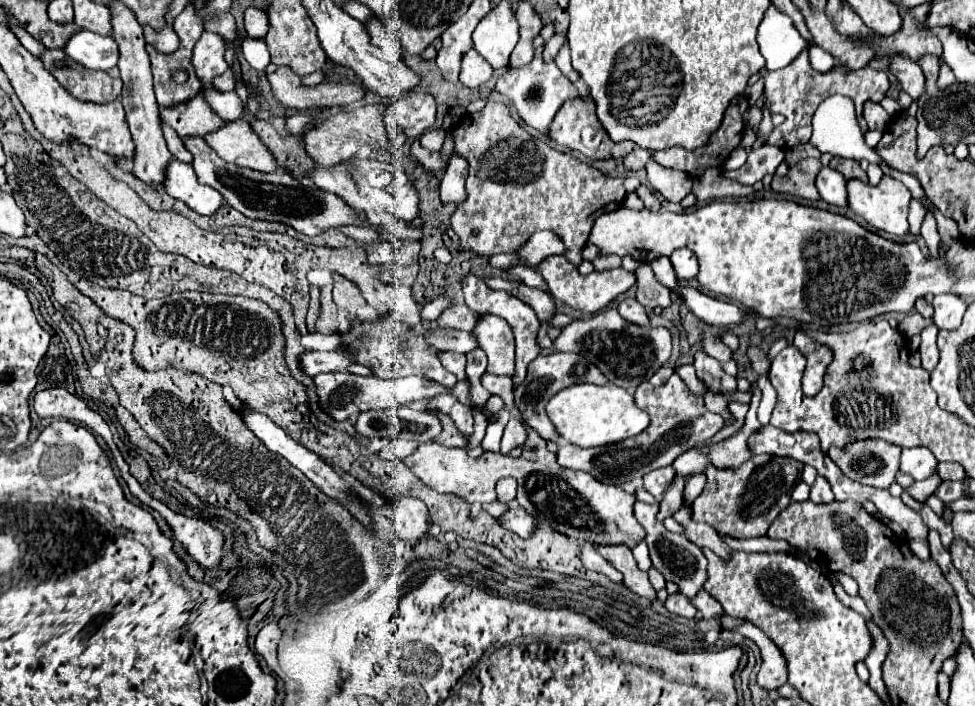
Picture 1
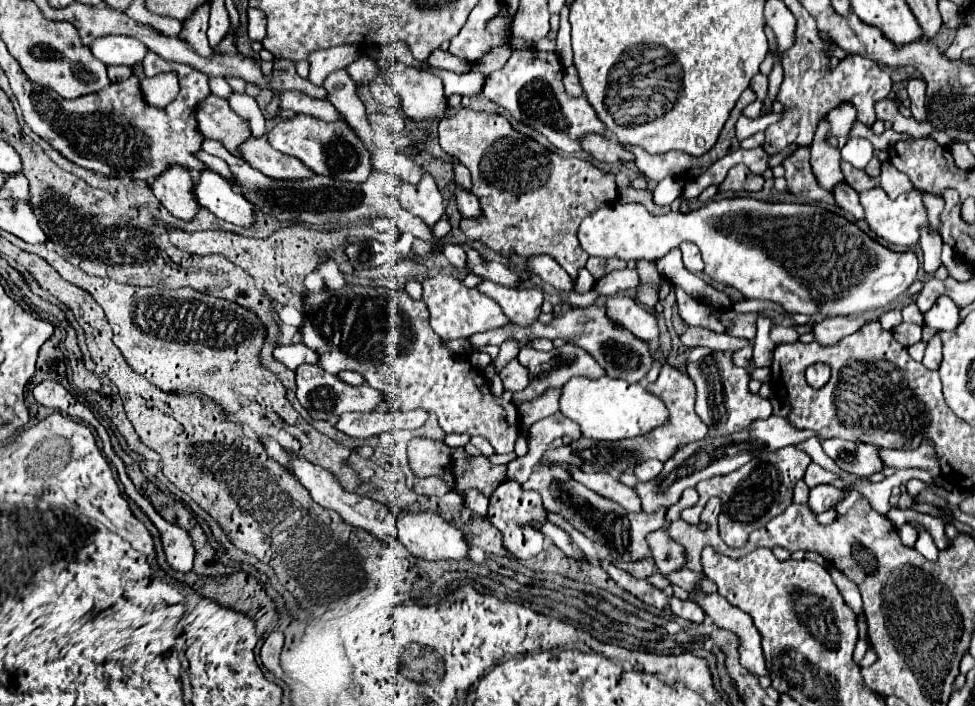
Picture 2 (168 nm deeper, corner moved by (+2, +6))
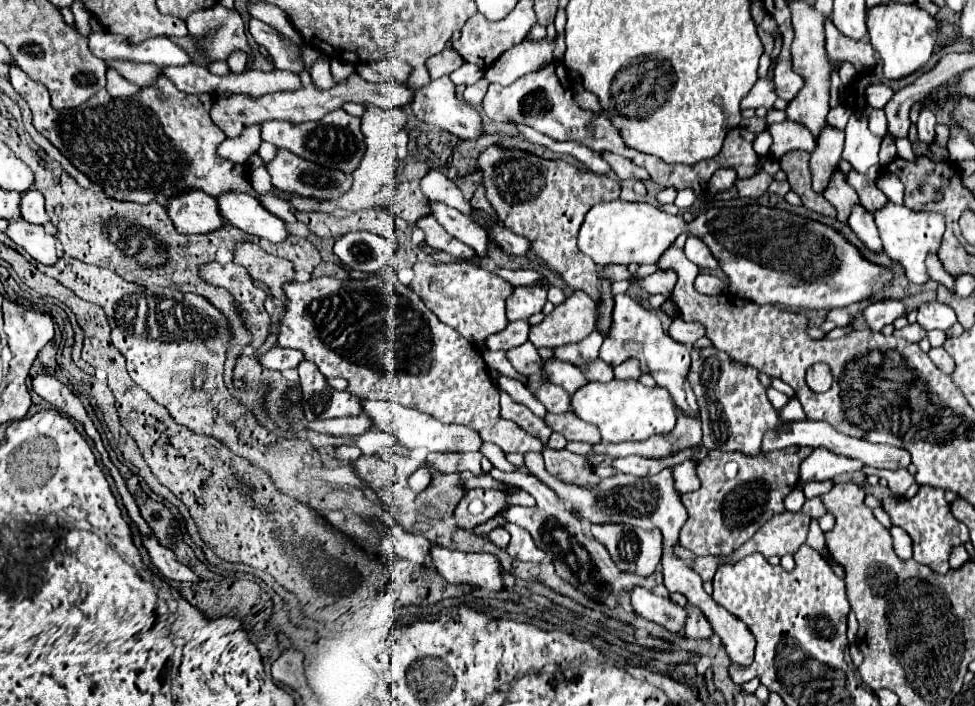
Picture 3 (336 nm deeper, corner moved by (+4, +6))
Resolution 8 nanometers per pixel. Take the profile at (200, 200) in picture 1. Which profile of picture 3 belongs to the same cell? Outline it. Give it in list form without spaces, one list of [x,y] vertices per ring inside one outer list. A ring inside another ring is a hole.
[[[225,192],[215,198],[223,220],[241,228],[247,234],[265,238],[269,242],[281,242],[287,238],[283,220],[269,214],[255,196],[245,192]]]

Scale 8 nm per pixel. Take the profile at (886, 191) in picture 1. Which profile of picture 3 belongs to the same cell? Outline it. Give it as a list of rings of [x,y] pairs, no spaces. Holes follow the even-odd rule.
[[[887,202],[883,208],[873,212],[879,238],[883,242],[883,250],[889,258],[901,262],[905,266],[907,278],[915,284],[927,282],[927,270],[925,270],[925,256],[927,252],[937,252],[941,244],[941,236],[945,232],[945,218],[937,212],[925,212],[925,210],[911,210],[905,204],[897,206],[893,202]]]

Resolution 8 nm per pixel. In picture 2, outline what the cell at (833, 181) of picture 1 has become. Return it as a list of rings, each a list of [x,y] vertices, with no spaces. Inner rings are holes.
[[[839,184],[835,188],[835,202],[837,202],[839,208],[849,212],[857,220],[865,218],[865,212],[863,212],[863,208],[859,204],[859,194],[853,188],[849,188],[849,184]]]

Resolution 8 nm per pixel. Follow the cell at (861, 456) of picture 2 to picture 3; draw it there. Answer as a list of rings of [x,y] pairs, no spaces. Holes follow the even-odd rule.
[[[815,448],[807,460],[803,460],[801,468],[801,482],[807,480],[831,480],[837,474],[845,472],[857,472],[865,464],[855,458],[843,458],[839,454],[833,454],[827,448]]]

